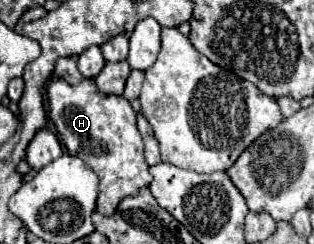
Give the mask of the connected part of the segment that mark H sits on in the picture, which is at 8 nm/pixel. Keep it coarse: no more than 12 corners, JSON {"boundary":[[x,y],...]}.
{"boundary":[[93,79],[47,85],[67,151],[99,177],[99,213],[151,185],[135,111]]}

